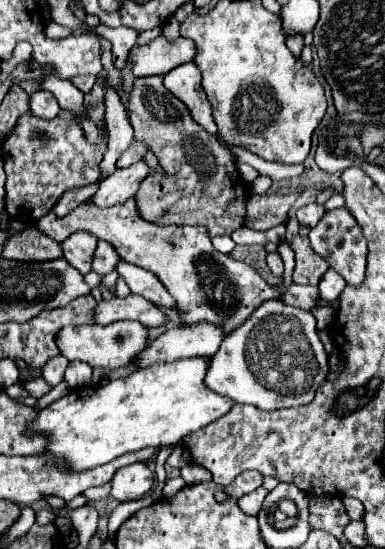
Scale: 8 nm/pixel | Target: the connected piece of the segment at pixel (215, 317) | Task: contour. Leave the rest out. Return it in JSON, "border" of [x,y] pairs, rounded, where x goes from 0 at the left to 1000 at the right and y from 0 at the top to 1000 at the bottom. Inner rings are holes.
{"border":[[[338,359],[317,373],[275,381],[244,377],[229,362],[161,399],[114,392],[104,403],[94,403],[94,413],[125,432],[140,432],[140,439],[151,443],[213,417],[234,421],[265,439],[291,443],[291,450],[322,475],[395,494],[426,515],[436,534],[452,541],[462,566],[473,570],[468,581],[478,592],[535,585],[566,592],[587,610],[618,599],[618,592],[629,592],[686,548],[727,545],[761,512],[779,519],[823,521],[855,486],[847,474],[808,452],[800,432],[769,428],[753,448],[745,441],[727,439],[722,461],[738,479],[738,497],[735,512],[717,526],[694,517],[655,483],[566,461],[551,450],[535,413],[416,413],[369,399],[353,381],[348,359]]]}

